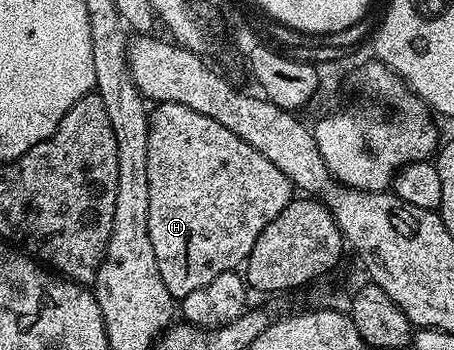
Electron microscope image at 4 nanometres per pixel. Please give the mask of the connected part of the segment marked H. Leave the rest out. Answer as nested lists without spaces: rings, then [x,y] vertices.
[[[156,104],[149,118],[149,232],[154,255],[167,290],[175,298],[194,294],[206,282],[214,282],[218,274],[239,269],[254,250],[258,234],[294,199],[292,180],[266,158],[250,142],[242,142],[234,130],[226,130],[222,122],[190,110],[181,104]]]

